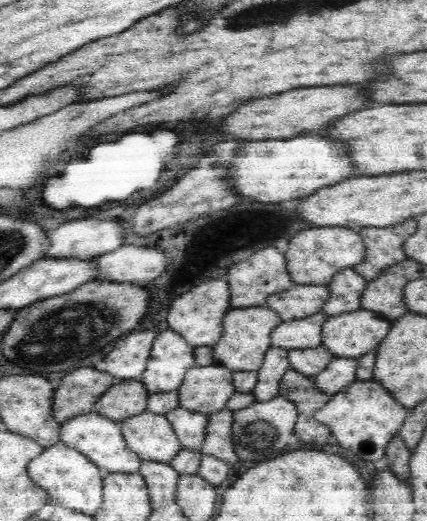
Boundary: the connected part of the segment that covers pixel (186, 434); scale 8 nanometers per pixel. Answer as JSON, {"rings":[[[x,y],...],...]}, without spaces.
{"rings":[[[179,406],[172,412],[166,412],[165,417],[170,421],[183,448],[199,452],[199,446],[207,434],[208,416]]]}

